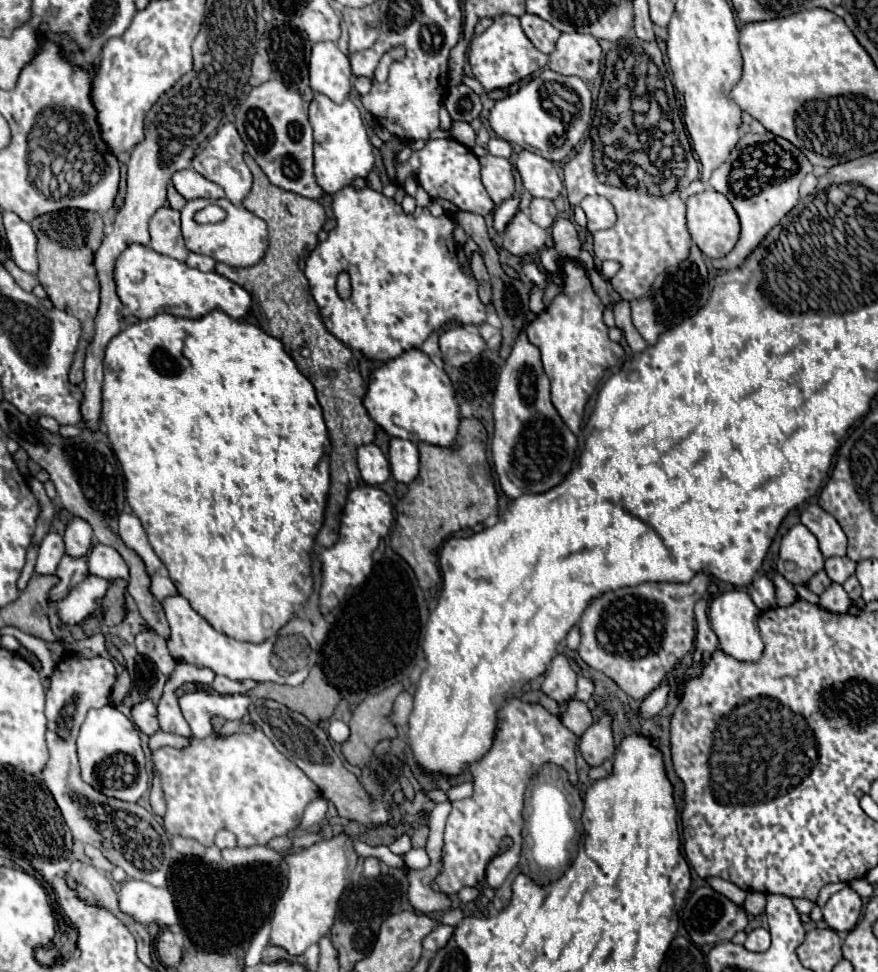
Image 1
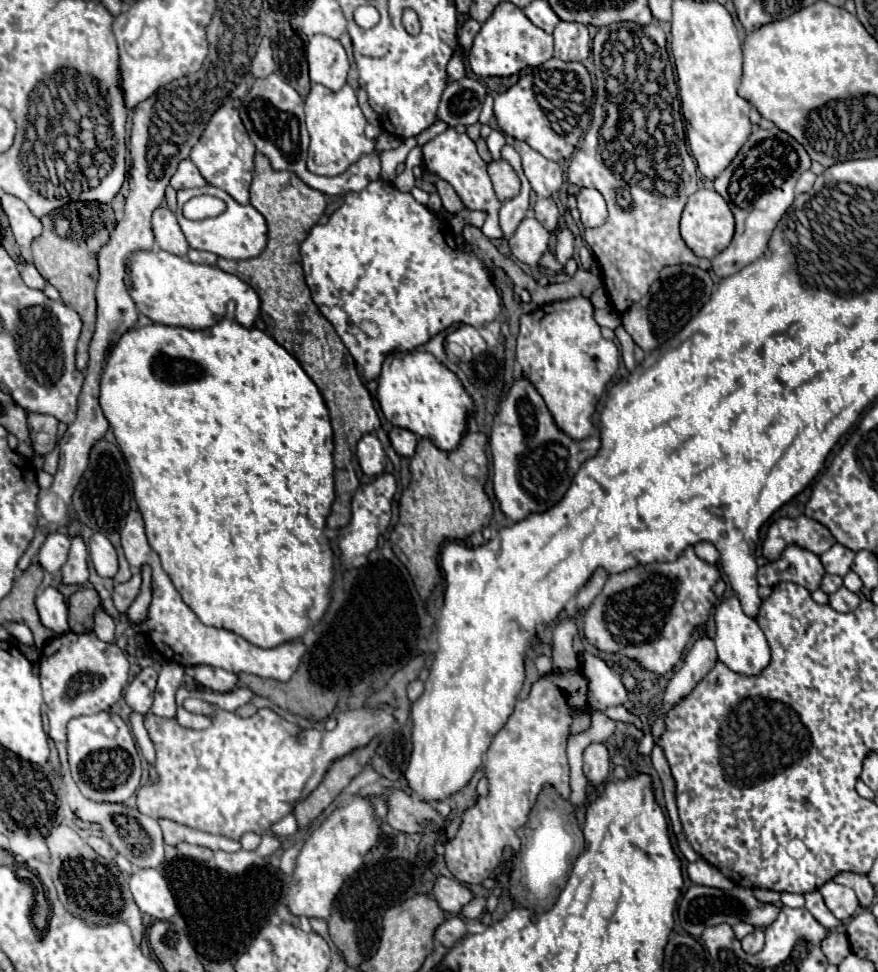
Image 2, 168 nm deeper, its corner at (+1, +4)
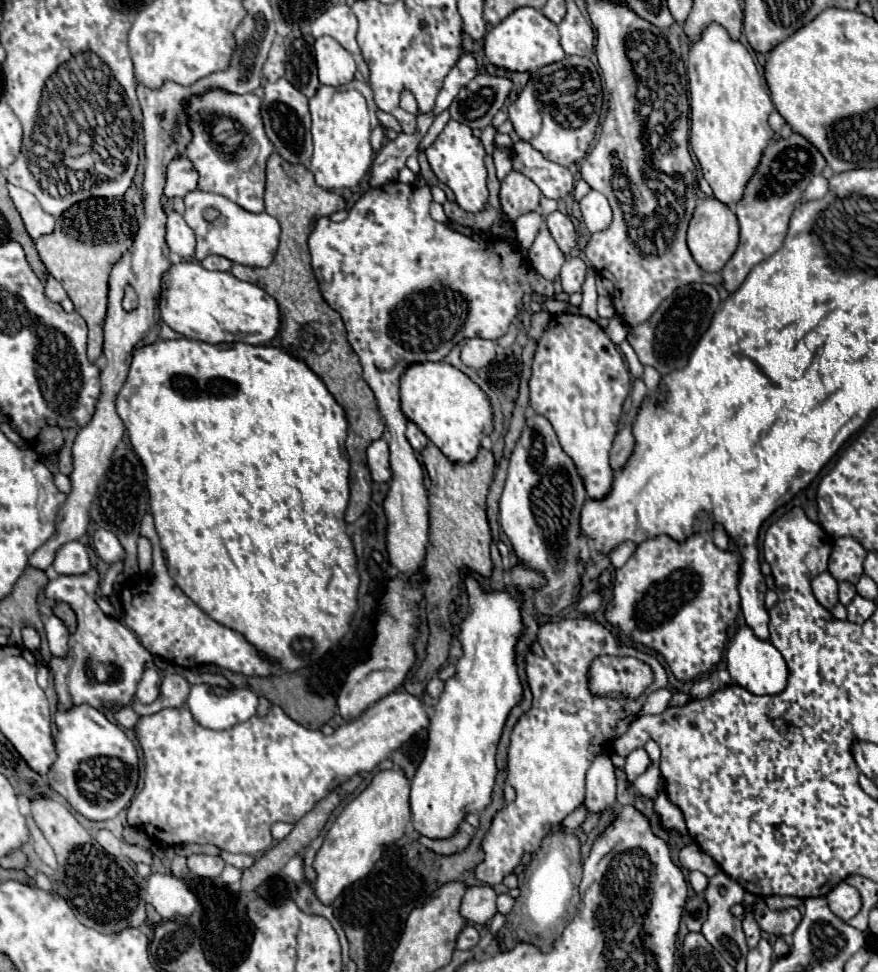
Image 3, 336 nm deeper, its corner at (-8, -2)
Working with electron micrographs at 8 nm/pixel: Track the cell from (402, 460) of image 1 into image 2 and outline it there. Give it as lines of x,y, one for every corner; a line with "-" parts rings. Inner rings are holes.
394,428
390,434
390,444
394,448
394,452
402,458
412,458
414,450
416,450
416,434
412,434
410,430
402,430
402,428

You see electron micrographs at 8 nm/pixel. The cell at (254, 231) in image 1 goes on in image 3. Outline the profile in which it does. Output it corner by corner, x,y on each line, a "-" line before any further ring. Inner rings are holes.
193,190
185,196
185,222
193,228
197,236
197,248
195,248
195,260
203,260
211,254
219,254
229,258
231,262
243,264
243,266
259,266
265,268
273,262
279,242
279,222
269,216
267,212
253,214
243,210
241,206
233,204
231,200
225,200
223,196
-
205,208
217,208
221,214
213,222
207,222
203,218

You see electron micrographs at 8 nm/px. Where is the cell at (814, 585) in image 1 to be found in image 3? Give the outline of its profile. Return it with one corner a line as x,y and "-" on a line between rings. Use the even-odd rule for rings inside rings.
839,582
839,602
841,602
841,604
847,606
855,596
857,596
857,590
855,590
853,584
849,584
849,582

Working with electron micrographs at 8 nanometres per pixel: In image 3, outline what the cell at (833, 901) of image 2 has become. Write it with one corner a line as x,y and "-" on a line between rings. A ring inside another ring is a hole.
847,882
837,884
829,894
829,908
833,914
837,914
841,920
851,920
859,910
861,910
861,894
857,892
857,888
849,886

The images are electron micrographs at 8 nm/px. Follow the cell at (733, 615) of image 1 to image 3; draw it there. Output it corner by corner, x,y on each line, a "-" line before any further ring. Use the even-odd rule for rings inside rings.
741,626
737,630
737,634
733,636
733,640
727,648
727,670
735,684
739,684
741,688
749,690
755,696
781,694
787,686
787,676
789,676
789,670
787,670
787,664
785,664
781,652
771,642
759,640
751,632
749,626

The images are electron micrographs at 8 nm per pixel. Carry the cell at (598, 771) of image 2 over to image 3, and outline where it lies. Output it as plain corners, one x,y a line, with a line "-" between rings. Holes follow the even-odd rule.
597,756
587,770
587,796
583,804
593,814
615,806
615,768
609,756

